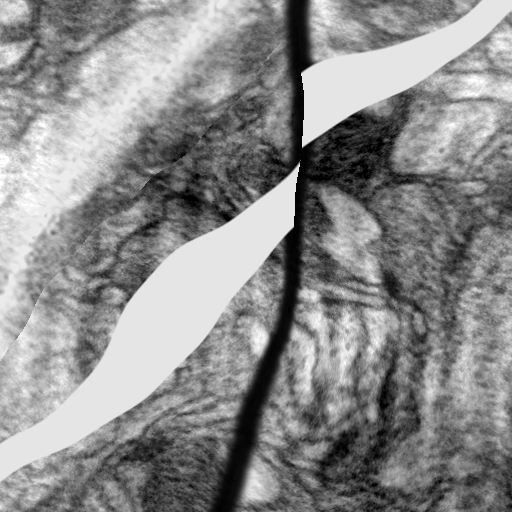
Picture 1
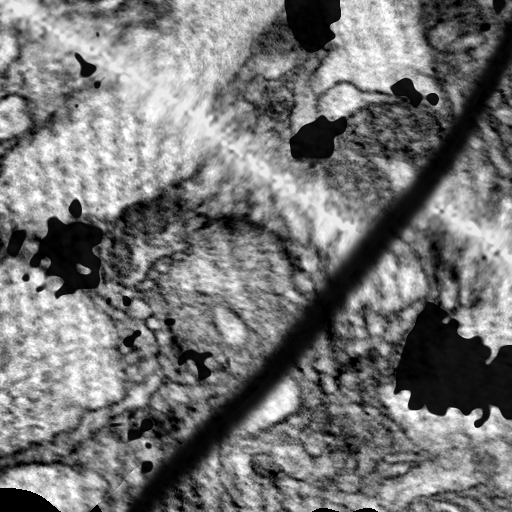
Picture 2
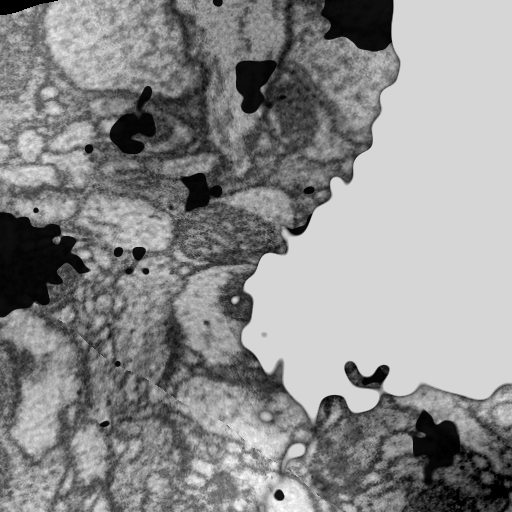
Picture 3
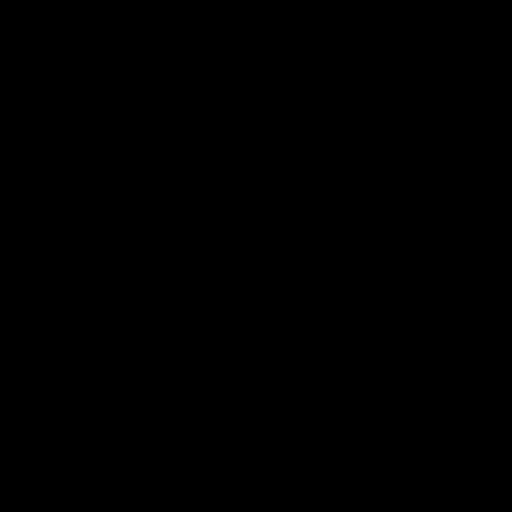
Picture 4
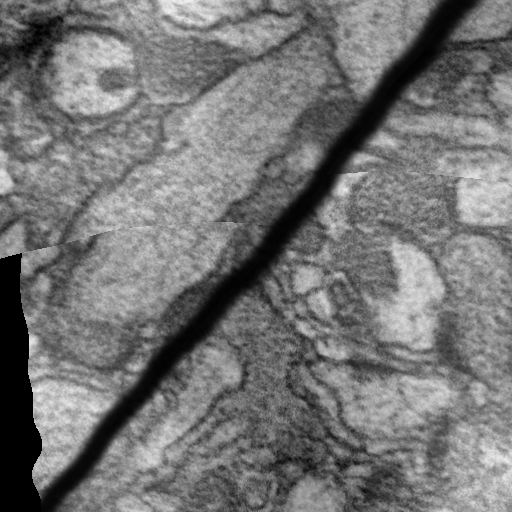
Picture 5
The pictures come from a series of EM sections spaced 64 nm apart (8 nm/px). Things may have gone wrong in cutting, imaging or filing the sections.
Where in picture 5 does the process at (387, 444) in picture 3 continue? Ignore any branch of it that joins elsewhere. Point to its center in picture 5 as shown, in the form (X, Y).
(226, 433)

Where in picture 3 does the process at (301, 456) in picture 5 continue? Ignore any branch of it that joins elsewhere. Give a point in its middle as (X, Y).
(350, 448)

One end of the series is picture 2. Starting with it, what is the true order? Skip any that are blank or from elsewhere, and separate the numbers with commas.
2, 1, 5, 3

